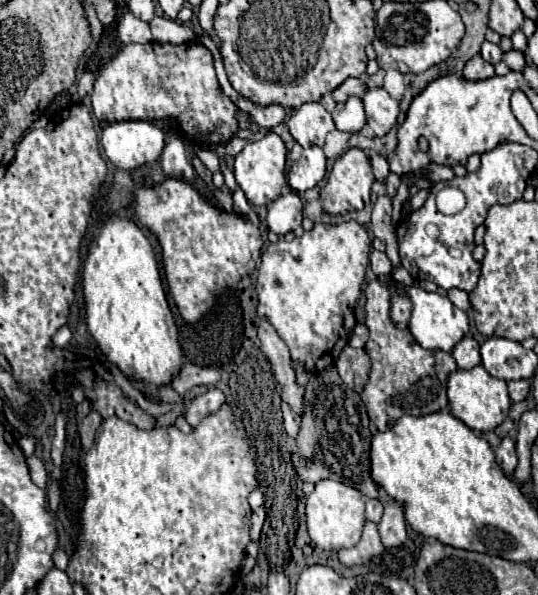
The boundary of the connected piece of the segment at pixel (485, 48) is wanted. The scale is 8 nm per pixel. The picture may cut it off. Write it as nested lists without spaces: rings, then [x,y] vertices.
[[[484,41],[480,55],[482,55],[484,61],[488,61],[488,63],[492,63],[492,65],[496,65],[496,63],[502,61],[502,51],[500,51],[500,47],[494,45],[494,43],[488,43],[488,41]]]

